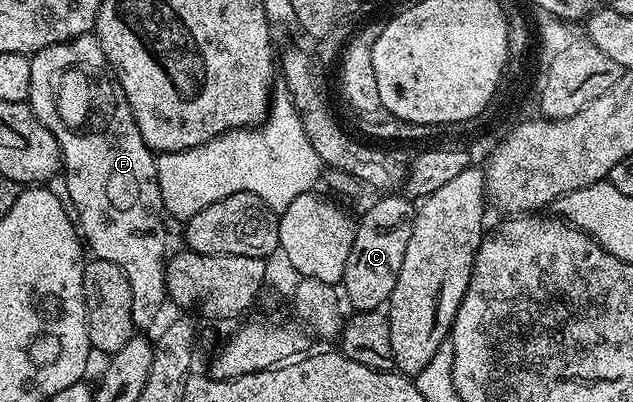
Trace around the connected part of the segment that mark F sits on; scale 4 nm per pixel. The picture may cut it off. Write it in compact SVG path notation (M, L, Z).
M94 33L82 34L80 38L71 38L67 42L58 42L52 46L41 48L36 54L30 55L30 60L33 73L31 83L29 83L29 105L32 112L41 120L41 124L45 124L45 128L49 128L49 132L53 132L53 136L63 153L62 173L69 184L67 202L73 208L77 208L77 212L79 213L77 226L81 231L82 241L86 243L90 253L94 257L101 260L109 260L109 264L117 264L117 268L121 268L121 272L125 272L125 276L129 280L129 292L133 292L133 320L135 321L135 325L139 328L151 326L155 322L155 317L159 314L159 305L162 302L166 303L168 301L167 281L165 280L164 269L169 249L167 250L167 230L163 227L165 211L163 209L163 201L161 200L161 188L157 180L156 155L145 144L145 140L141 140L141 132L137 128L137 120L133 120L133 112L129 108L129 100L121 88L119 77L111 69L105 52L101 52L101 44Z

